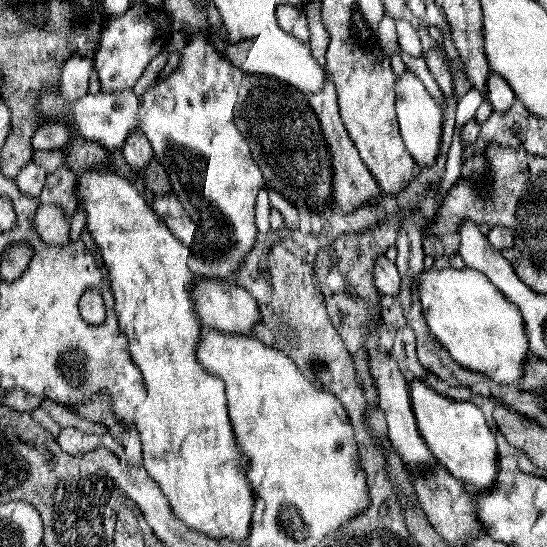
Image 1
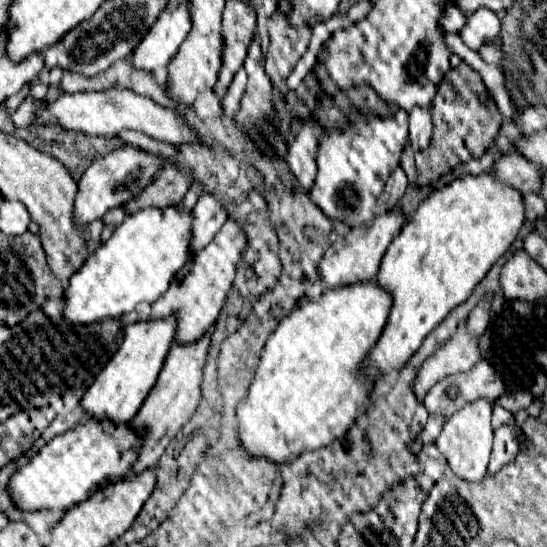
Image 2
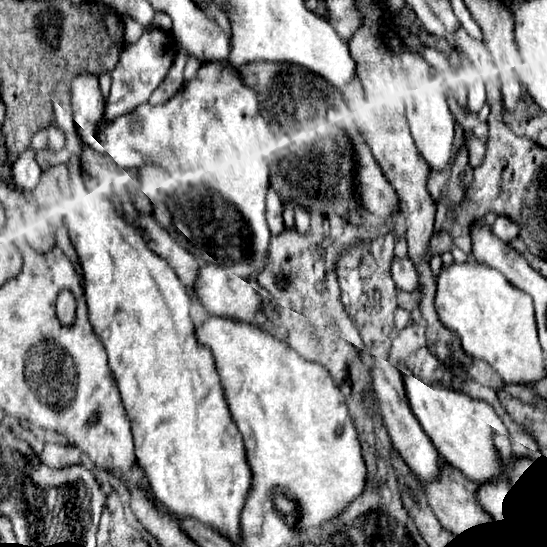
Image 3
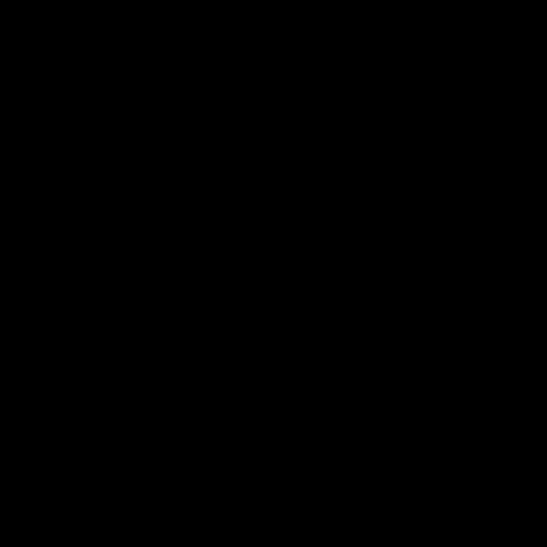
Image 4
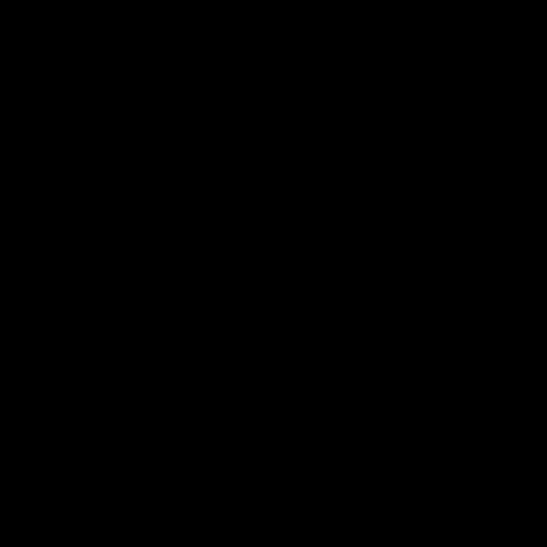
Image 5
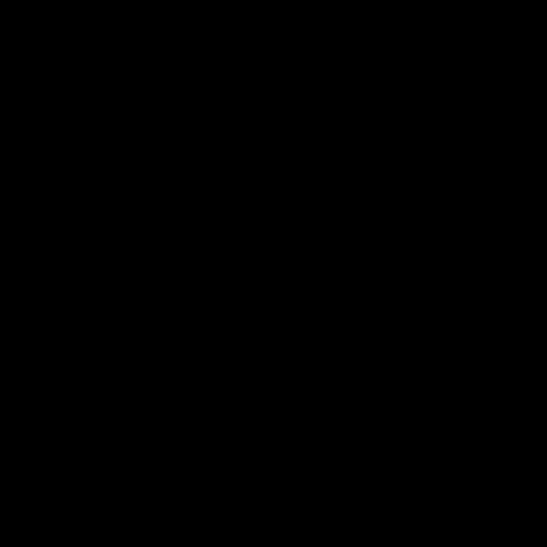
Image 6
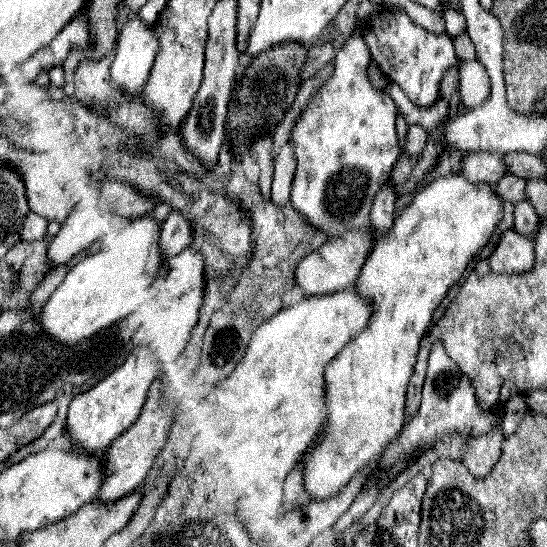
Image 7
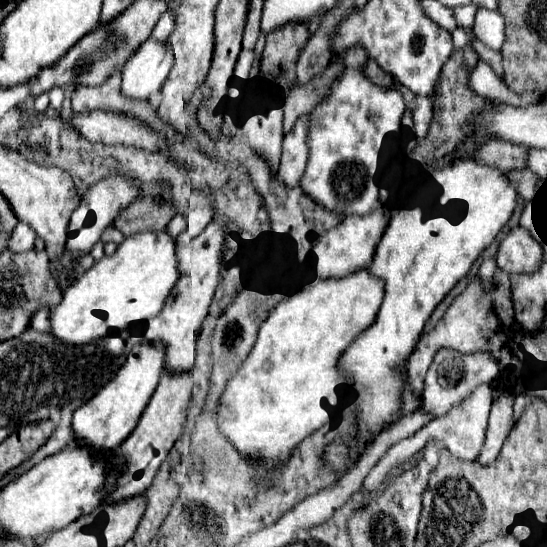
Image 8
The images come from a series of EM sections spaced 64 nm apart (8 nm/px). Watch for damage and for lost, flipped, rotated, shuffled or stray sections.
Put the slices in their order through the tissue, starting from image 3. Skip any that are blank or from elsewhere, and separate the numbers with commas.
3, 1, 7, 8, 2

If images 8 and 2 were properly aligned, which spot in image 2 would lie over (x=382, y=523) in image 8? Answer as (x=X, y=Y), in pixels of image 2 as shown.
(x=382, y=540)

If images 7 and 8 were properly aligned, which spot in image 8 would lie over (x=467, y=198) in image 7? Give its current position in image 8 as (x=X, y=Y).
(x=471, y=187)

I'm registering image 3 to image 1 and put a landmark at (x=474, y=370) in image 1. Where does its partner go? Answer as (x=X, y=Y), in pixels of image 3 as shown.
(x=482, y=363)

